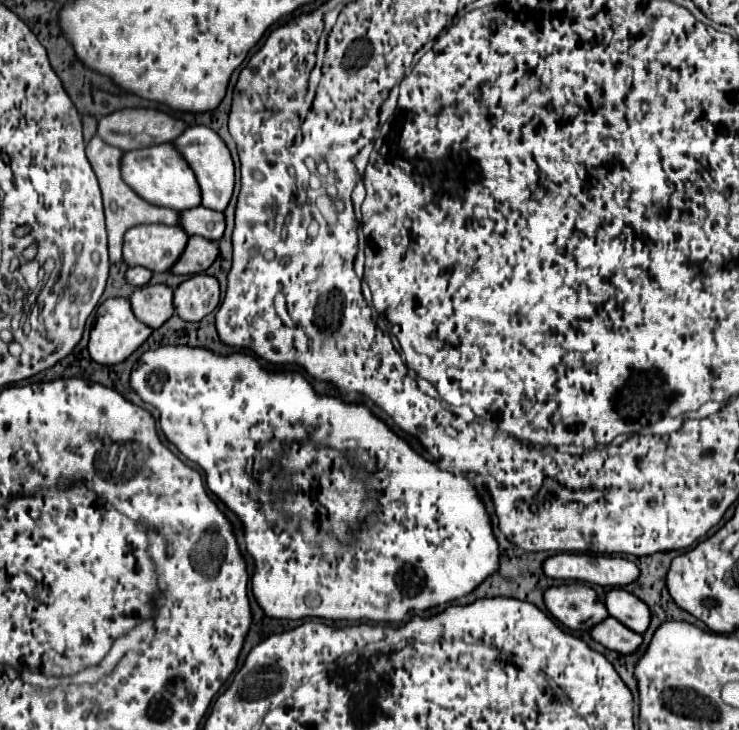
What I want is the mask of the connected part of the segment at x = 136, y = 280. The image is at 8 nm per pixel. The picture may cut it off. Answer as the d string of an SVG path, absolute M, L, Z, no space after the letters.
M130 267L130 269L126 271L126 281L132 283L134 287L146 285L146 283L150 281L150 277L152 277L152 271L148 271L148 269L144 269L144 267Z

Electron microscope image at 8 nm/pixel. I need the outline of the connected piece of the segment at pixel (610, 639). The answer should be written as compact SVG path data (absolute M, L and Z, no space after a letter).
M608 617L608 619L604 619L604 623L598 623L596 627L592 627L590 635L594 641L604 645L606 649L612 649L612 651L618 651L624 655L636 651L642 643L642 635L624 627L614 617Z

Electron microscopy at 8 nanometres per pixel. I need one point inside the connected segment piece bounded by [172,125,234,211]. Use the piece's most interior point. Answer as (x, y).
(202, 149)

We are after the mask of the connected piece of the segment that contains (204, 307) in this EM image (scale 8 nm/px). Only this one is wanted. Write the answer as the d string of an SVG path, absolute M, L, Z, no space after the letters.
M192 275L174 289L176 315L184 321L200 321L216 309L218 301L220 285L210 275Z

